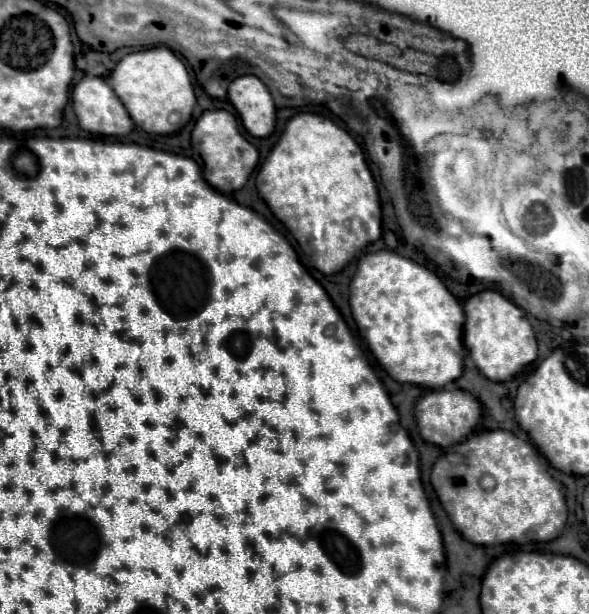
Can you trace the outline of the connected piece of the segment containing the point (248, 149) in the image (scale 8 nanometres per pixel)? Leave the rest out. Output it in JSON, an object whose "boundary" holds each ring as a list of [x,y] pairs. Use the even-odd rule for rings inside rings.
{"boundary":[[[224,109],[202,113],[202,117],[192,129],[192,143],[202,143],[198,145],[198,153],[204,161],[204,179],[222,193],[240,189],[252,169],[258,165],[258,149],[244,139],[244,135],[240,133],[238,119]]]}

